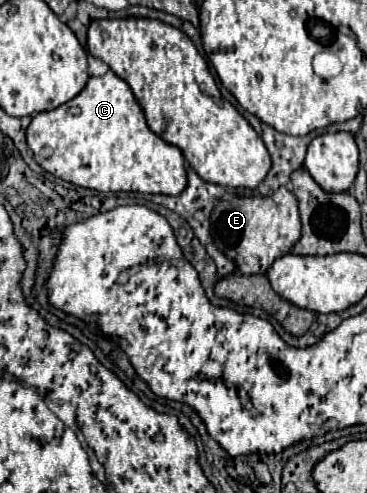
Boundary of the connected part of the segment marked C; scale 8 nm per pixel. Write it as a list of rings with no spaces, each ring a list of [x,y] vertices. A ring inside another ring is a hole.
[[[111,70],[99,78],[91,76],[87,86],[63,106],[49,112],[35,114],[27,128],[27,146],[31,148],[35,162],[45,172],[81,188],[91,188],[99,192],[111,190],[111,192],[179,196],[187,186],[185,160],[183,160],[183,170],[181,170],[181,150],[177,146],[163,142],[157,134],[149,130],[143,110],[137,104],[131,88]]]

